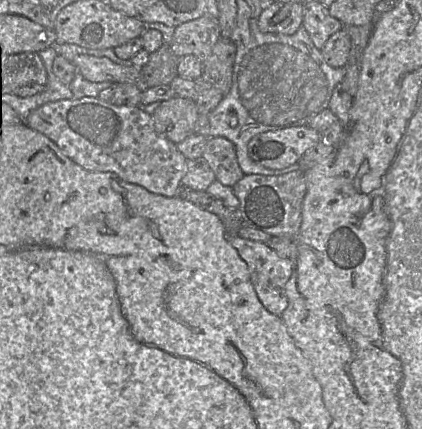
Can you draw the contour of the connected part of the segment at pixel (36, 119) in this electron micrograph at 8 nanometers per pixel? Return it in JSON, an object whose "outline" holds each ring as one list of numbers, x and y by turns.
{"outline":[[83,97,80,99,64,99,55,102,46,103,30,112,26,118,25,124,52,140,59,149,69,157,73,162,80,165,84,169,92,172,111,172,119,176,123,181,142,186,151,193,162,195,165,197,178,196,181,179,187,172,187,159,178,150,177,145,160,135,154,126,152,115,148,114,142,106,117,106,110,102,100,100,97,97]]}

